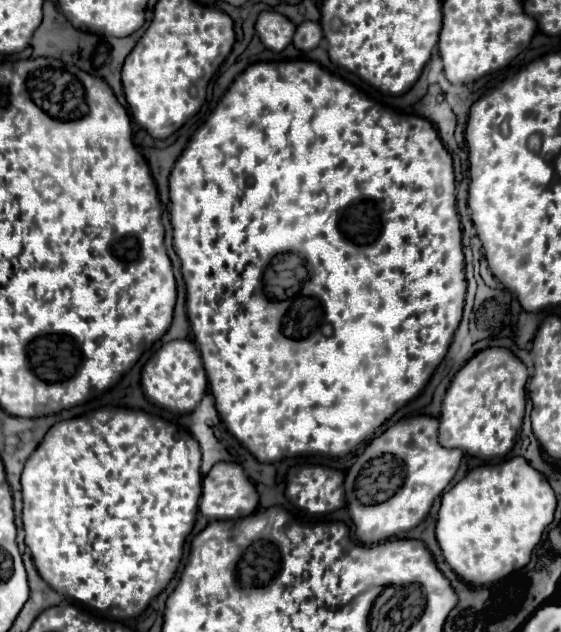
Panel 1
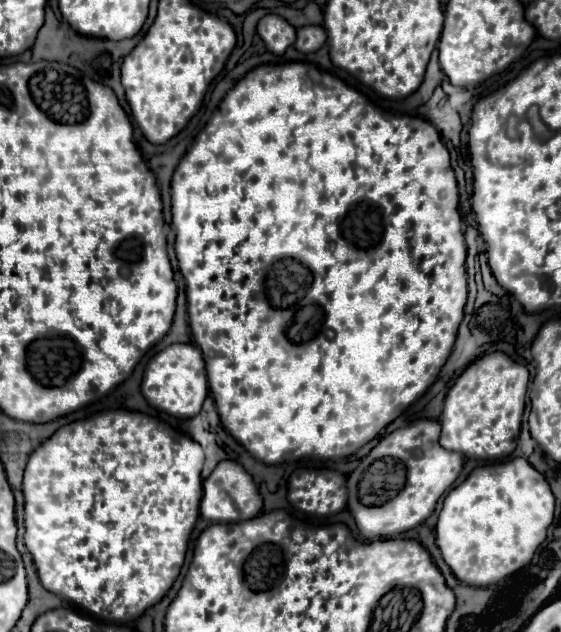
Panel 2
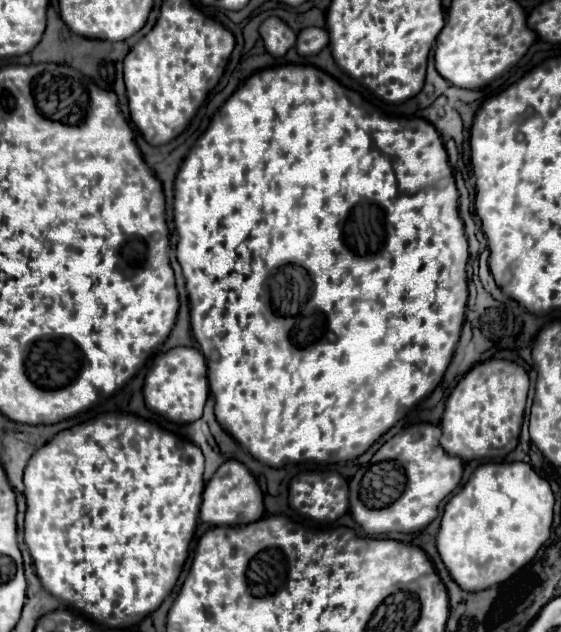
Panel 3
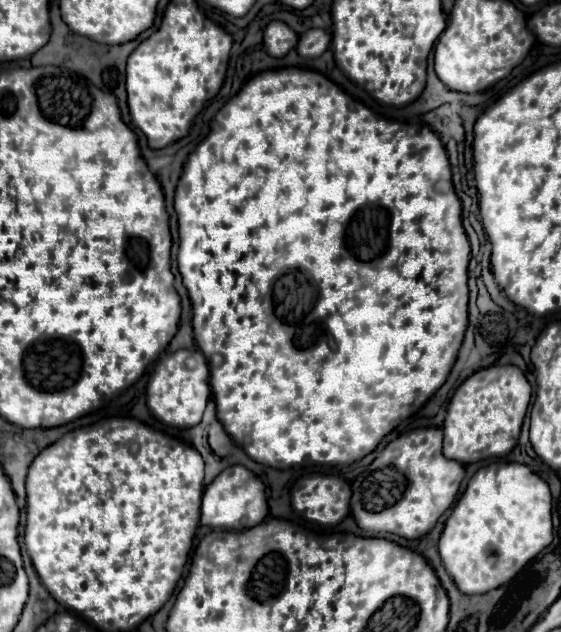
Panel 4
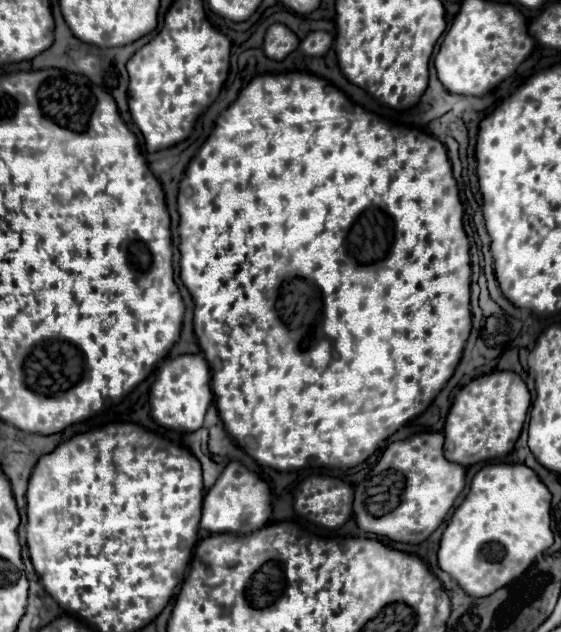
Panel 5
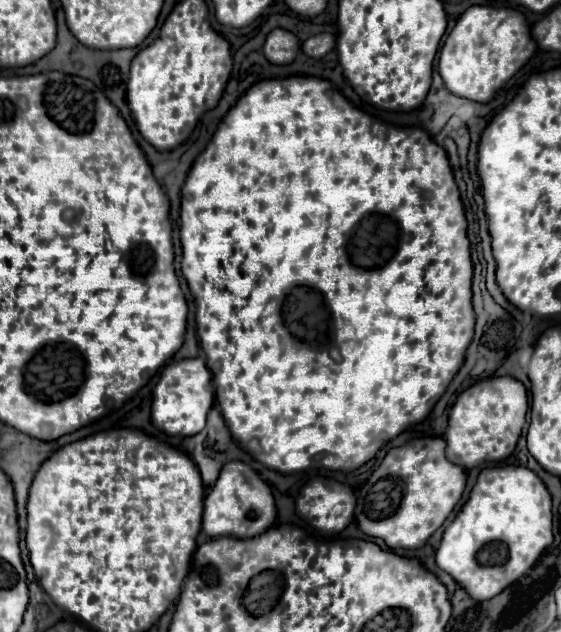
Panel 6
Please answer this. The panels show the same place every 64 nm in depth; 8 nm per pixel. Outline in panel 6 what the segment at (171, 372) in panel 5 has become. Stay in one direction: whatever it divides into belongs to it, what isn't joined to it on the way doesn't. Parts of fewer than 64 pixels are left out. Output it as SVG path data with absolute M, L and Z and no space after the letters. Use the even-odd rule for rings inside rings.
M202 358L174 362L164 368L160 382L154 388L152 424L170 436L194 436L206 426L208 410L214 404L214 386L210 370Z

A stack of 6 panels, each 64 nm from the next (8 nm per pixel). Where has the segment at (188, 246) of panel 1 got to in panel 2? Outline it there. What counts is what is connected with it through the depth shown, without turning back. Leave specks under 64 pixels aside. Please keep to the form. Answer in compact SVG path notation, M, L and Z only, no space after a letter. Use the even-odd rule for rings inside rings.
M285 62L282 65L266 64L260 65L254 70L250 70L220 102L218 110L212 114L206 130L202 136L198 136L196 144L192 150L180 160L174 178L172 178L172 224L176 226L176 256L180 262L180 272L186 280L186 298L188 298L188 318L190 318L190 330L192 336L198 344L198 348L204 354L204 362L208 368L208 386L214 396L214 404L220 416L222 426L258 460L264 464L280 464L288 458L300 458L300 456L310 456L318 454L322 460L336 460L336 458L346 458L354 452L358 452L366 442L374 440L390 422L394 422L400 412L410 406L414 400L418 400L438 378L440 368L448 360L456 332L460 326L460 320L464 316L464 304L468 296L468 284L466 284L466 242L464 242L464 230L462 230L462 216L458 212L458 186L454 178L454 170L450 168L450 154L446 146L442 144L442 138L438 130L422 120L422 118L410 118L410 116L382 116L374 110L374 106L354 88L346 86L342 80L333 74L318 72L312 64L303 62ZM300 160L308 160L308 168L304 176L300 174Z

